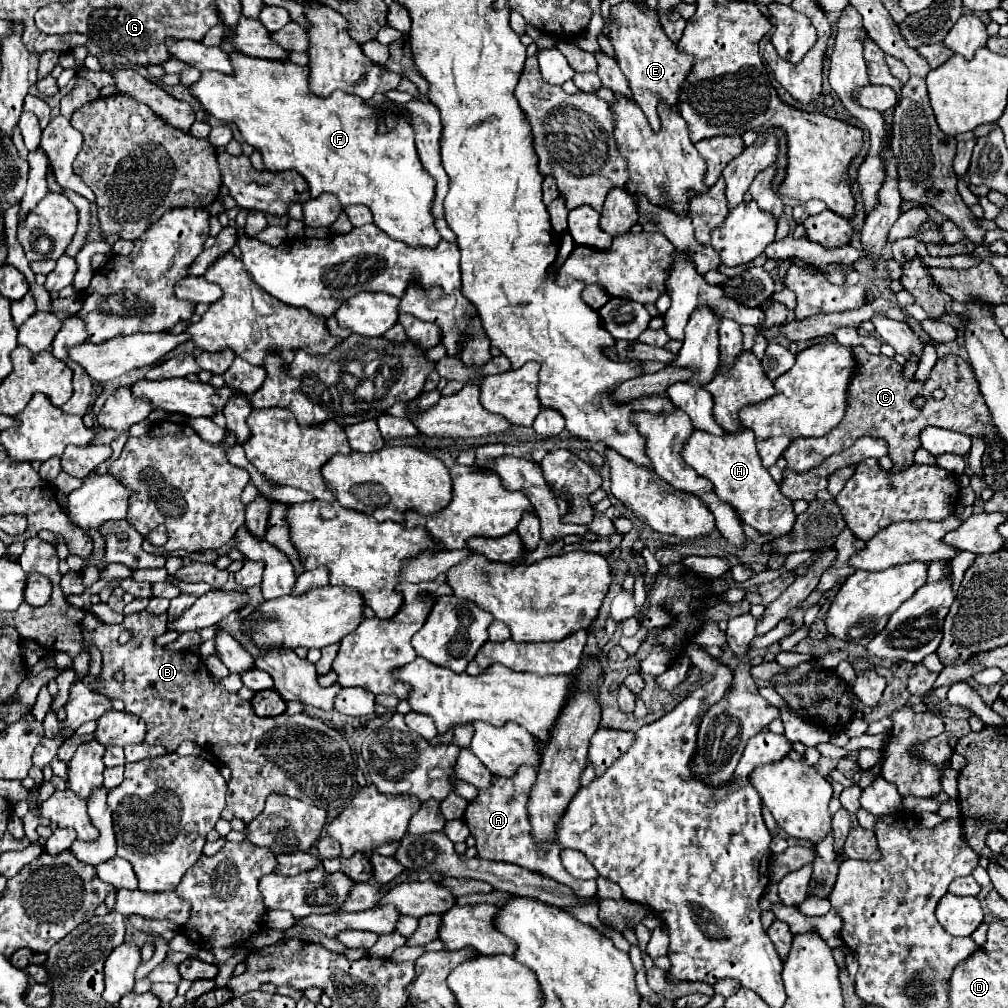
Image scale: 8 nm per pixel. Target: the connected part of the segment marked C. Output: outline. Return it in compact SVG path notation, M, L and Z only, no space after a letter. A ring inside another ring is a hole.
M862 346L852 348L856 368L854 376L848 384L848 410L842 422L820 438L796 438L784 450L784 460L788 468L794 472L808 472L810 468L820 466L828 456L846 450L854 440L862 436L878 436L888 442L888 456L894 460L894 470L904 470L914 462L914 452L920 448L918 434L926 426L942 426L948 430L962 432L966 436L982 436L988 440L998 440L996 430L992 426L990 410L984 404L984 398L974 380L972 368L960 356L940 358L926 382L906 380L902 378L902 366L896 364L894 358L884 354L872 356ZM940 388L944 392L942 400L934 400L932 392ZM914 396L924 396L926 404L916 408L912 404Z

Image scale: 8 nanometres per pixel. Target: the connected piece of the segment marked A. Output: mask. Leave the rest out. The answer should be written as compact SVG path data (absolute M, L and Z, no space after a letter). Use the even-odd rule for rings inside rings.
M520 766L518 774L514 774L514 778L494 776L490 788L478 790L478 796L472 802L468 802L464 822L468 824L470 834L476 838L478 856L486 858L486 860L502 860L502 862L518 864L518 866L528 868L528 870L550 874L550 878L558 880L560 884L570 886L582 898L596 896L596 882L574 880L566 872L566 868L560 862L562 848L558 842L554 842L550 846L548 844L534 846L534 842L530 838L530 822L528 822L528 810L526 810L528 794L530 794L534 780L536 780L536 768L534 766Z

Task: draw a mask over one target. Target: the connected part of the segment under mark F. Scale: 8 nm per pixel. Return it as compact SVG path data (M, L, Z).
M230 52L230 62L234 66L234 74L206 70L202 72L202 78L190 86L190 90L206 114L220 118L222 122L234 122L238 126L244 142L260 150L266 170L296 170L308 182L312 198L330 192L342 202L344 208L350 204L366 204L374 216L374 224L390 238L402 240L410 246L430 248L440 242L440 234L434 228L434 218L430 216L436 182L430 178L430 174L426 174L426 170L422 170L422 164L418 162L414 130L410 130L406 118L398 118L394 130L378 134L378 106L368 106L366 100L344 94L342 90L336 90L330 98L318 98L310 94L306 84L306 66L286 60L250 58L240 52Z

